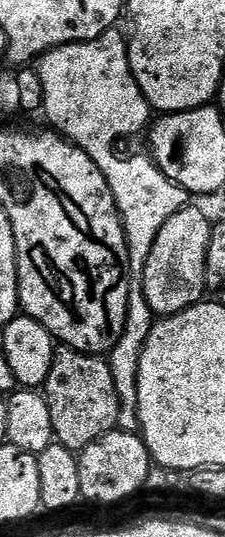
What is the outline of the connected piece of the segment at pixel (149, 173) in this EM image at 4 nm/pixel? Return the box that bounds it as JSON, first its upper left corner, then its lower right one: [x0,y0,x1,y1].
[36,29,188,277]

